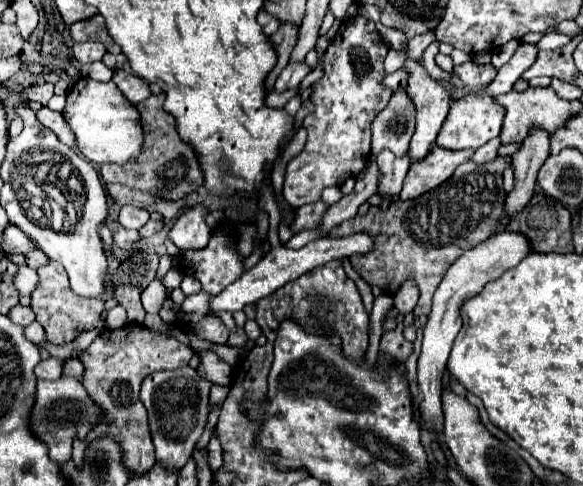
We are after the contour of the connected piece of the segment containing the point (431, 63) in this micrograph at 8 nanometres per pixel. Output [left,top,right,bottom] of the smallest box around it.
[423,40,455,80]

